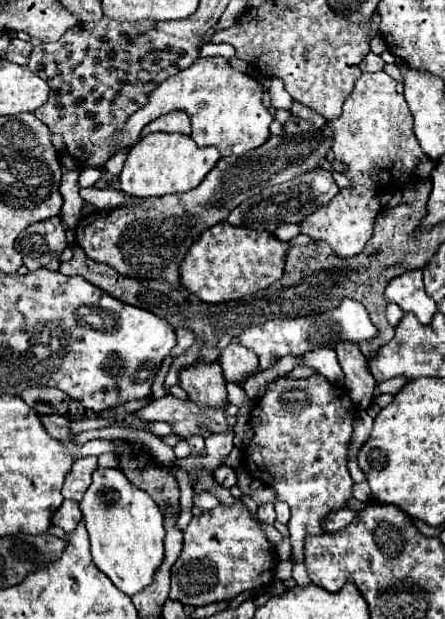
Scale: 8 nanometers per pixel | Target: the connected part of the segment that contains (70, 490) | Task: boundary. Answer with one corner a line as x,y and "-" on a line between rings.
89,456
89,458
79,458
75,460
71,472
65,476
65,484
63,484
63,496
75,502
81,502
85,490
91,484
91,474
97,468
97,458

